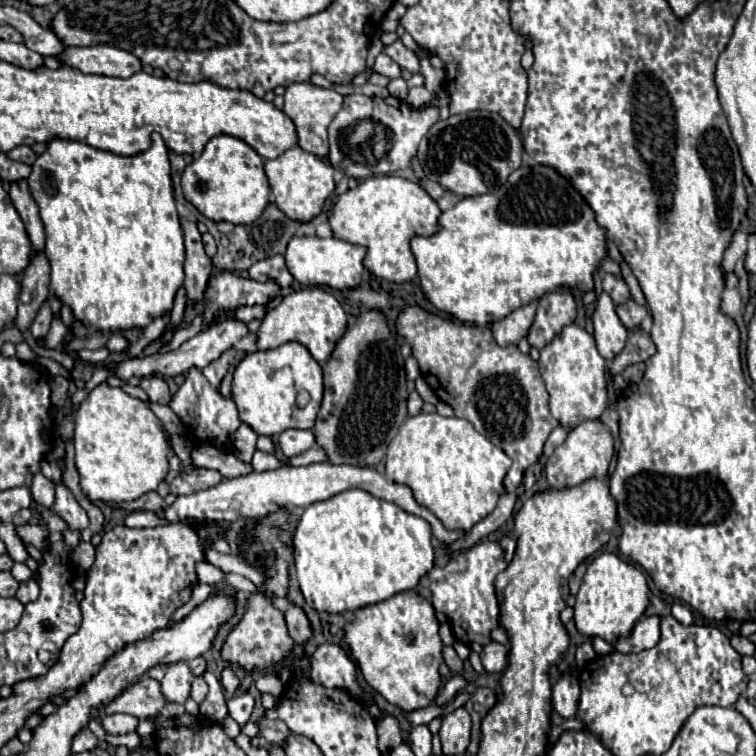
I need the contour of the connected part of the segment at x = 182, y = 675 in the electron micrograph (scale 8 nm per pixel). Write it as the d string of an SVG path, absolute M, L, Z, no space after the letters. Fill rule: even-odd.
M185 661L169 665L167 673L161 681L161 691L165 693L165 699L175 701L175 703L185 703L189 699L193 679L195 679L195 675Z

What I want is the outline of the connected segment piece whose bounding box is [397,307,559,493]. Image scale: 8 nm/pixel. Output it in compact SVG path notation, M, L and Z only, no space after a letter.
M419 307L403 309L397 329L413 347L421 375L437 397L453 407L455 417L471 421L481 435L513 459L503 479L505 491L513 493L521 485L525 471L541 459L547 437L559 425L549 411L549 395L537 361L523 355L517 345L499 347L489 327L453 323Z

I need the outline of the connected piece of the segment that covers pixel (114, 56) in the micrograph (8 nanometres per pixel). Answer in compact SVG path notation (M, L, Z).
M113 45L97 47L69 47L63 63L83 73L107 75L107 77L131 77L143 69L143 63L129 51Z

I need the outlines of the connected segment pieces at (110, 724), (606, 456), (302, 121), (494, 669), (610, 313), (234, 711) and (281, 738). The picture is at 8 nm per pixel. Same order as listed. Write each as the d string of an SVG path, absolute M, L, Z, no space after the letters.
M103 715L101 725L111 735L125 735L125 733L135 731L137 717L133 717L133 715Z
M587 419L579 423L575 429L571 429L569 437L547 459L545 463L547 481L553 489L563 489L563 487L575 487L591 477L605 477L613 455L615 455L615 447L609 427L603 425L599 419Z
M297 83L297 85L289 85L285 91L285 115L295 123L297 129L297 143L317 155L317 157L327 157L329 153L329 145L327 145L327 127L329 121L335 117L335 113L341 109L343 105L343 95L339 95L335 89L321 89L315 87L311 83Z
M493 641L483 647L481 661L489 673L503 673L507 669L507 655L509 655L509 649Z
M603 291L597 297L595 311L593 311L593 325L595 325L595 343L599 353L611 361L627 341L627 327L621 323L621 319L615 313L615 303L613 299Z
M245 693L237 695L231 699L227 699L227 707L229 715L240 726L245 725L254 709L255 700L252 695Z
M267 717L259 719L259 729L261 729L261 735L253 739L253 745L257 747L265 747L269 749L271 745L281 745L285 747L285 737L291 733L289 727L283 723L283 721L269 721Z

